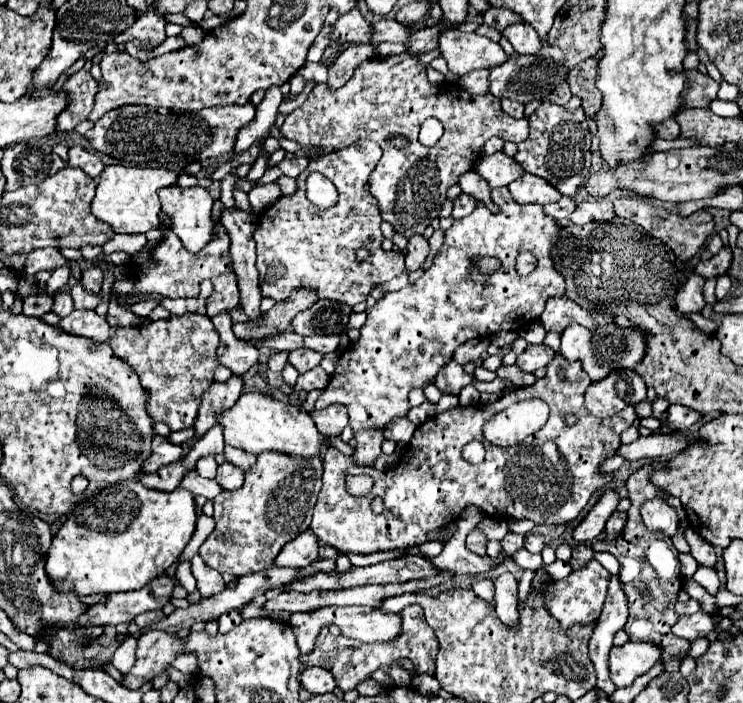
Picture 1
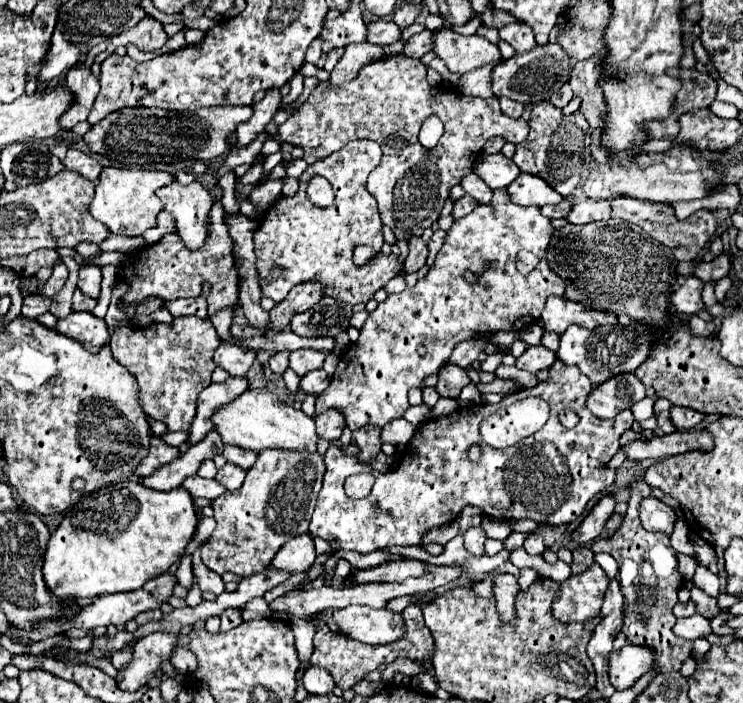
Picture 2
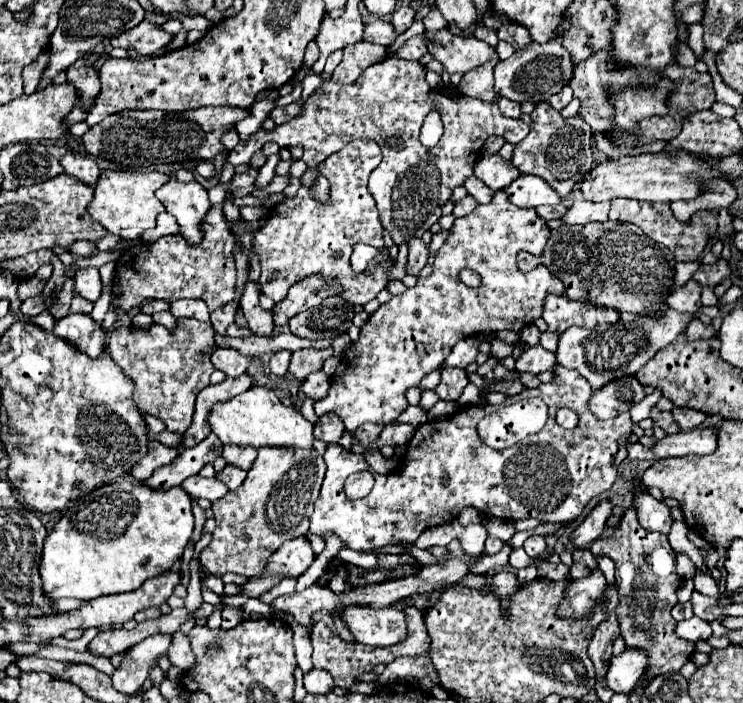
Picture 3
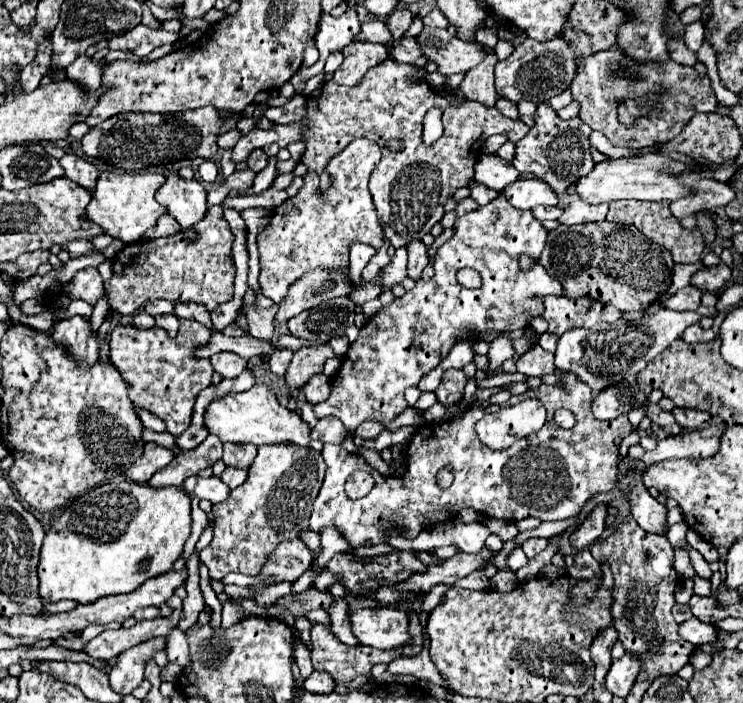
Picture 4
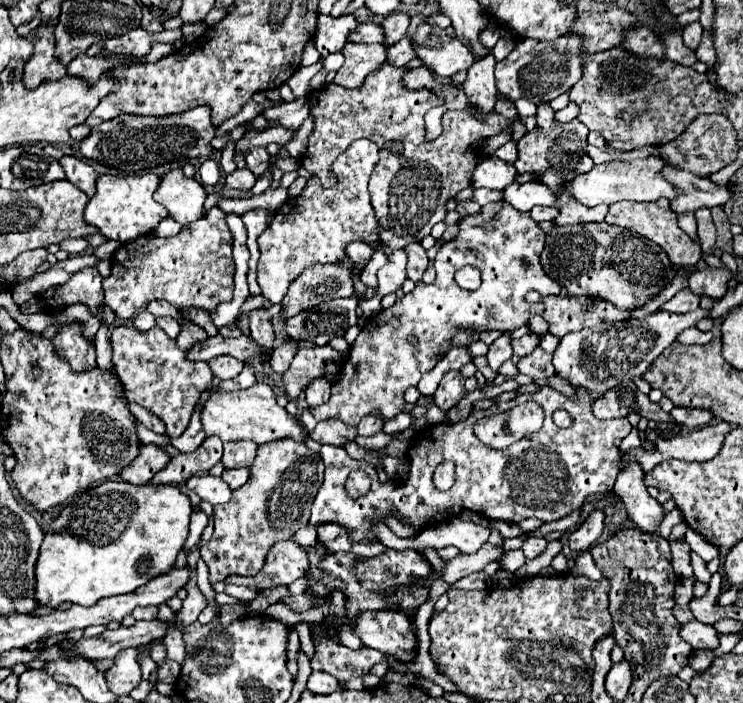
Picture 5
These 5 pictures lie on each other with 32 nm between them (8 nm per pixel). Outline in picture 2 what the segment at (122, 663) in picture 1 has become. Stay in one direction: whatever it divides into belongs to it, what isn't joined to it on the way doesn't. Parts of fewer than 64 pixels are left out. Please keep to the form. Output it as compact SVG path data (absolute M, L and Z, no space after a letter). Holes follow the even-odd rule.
M134 642L132 644L126 644L124 648L122 648L122 652L114 652L111 656L111 662L120 670L120 668L126 668L128 664L130 664L130 660L132 660L132 650L134 650Z

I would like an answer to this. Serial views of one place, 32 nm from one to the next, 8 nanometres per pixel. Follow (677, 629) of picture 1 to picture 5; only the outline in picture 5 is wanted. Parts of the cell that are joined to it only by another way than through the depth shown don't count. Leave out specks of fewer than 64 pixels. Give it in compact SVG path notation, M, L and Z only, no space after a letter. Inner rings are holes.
M698 620L682 625L679 634L692 646L693 650L714 650L718 646L718 634L714 626L700 624Z

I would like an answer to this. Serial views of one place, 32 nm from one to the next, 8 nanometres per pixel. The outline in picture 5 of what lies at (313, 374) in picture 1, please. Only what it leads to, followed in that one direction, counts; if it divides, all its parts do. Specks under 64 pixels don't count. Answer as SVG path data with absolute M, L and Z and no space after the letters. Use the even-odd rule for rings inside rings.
M322 376L322 378L316 378L312 380L306 390L304 390L304 396L306 396L306 402L310 408L318 406L318 404L324 404L328 398L330 398L330 382Z

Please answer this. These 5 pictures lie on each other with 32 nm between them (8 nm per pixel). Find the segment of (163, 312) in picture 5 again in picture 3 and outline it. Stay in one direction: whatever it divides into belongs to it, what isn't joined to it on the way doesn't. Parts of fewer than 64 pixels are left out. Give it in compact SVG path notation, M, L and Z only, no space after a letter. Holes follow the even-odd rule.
M146 300L142 306L140 306L140 312L144 314L154 314L154 312L160 312L160 310L168 310L170 304L164 302L164 300Z

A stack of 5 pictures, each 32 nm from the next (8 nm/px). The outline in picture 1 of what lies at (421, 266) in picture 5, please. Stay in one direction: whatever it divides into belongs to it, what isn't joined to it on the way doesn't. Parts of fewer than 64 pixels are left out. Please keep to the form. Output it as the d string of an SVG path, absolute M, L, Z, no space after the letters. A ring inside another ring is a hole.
M422 234L410 236L410 240L408 240L408 254L406 254L406 268L410 272L412 270L418 270L424 264L428 252L430 252L428 240Z

